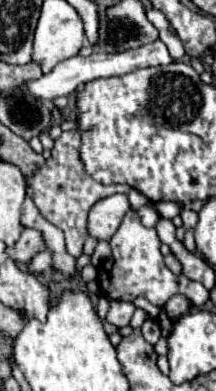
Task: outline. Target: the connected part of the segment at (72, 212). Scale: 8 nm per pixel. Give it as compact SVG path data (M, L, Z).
M80 129L74 131L62 131L58 139L54 139L54 149L52 157L46 159L42 167L38 167L32 175L26 177L26 193L38 207L40 215L62 229L66 237L66 251L78 259L82 255L82 245L88 235L86 231L86 217L92 205L104 197L110 197L114 193L128 193L128 185L102 185L98 183L92 175L86 173L82 157L80 157L80 145L82 145L82 135Z

